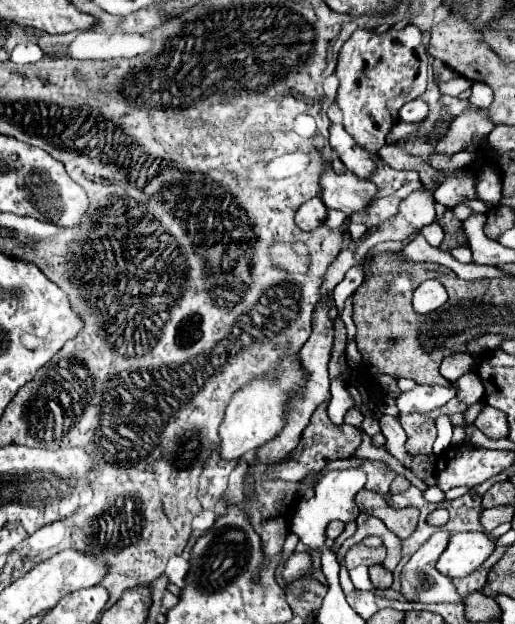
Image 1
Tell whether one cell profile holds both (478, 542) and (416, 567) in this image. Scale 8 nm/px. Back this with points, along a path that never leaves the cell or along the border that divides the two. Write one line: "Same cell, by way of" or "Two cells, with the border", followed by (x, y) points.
Two cells, with the border (451, 534), (449, 545), (440, 555), (436, 563), (436, 569), (440, 573), (452, 578)

